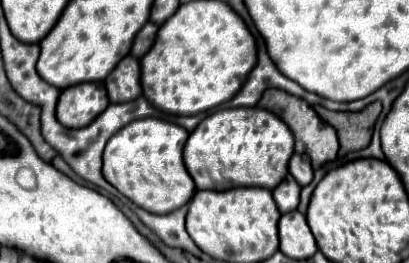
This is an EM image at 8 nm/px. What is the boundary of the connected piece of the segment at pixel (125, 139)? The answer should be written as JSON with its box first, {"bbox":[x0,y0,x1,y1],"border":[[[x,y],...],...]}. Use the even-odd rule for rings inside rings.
{"bbox":[104,118,196,214],"border":[[[158,118],[134,120],[118,130],[104,150],[104,178],[126,198],[152,214],[168,214],[192,198],[196,186],[182,162],[182,148],[188,132],[172,122]]]}

